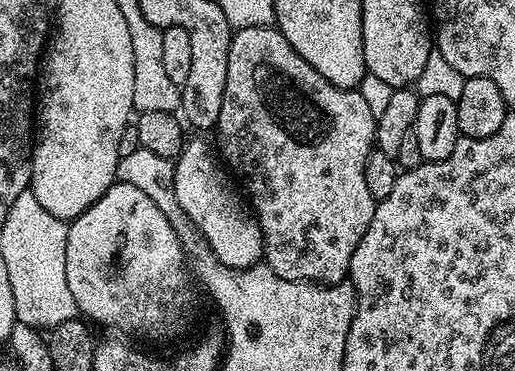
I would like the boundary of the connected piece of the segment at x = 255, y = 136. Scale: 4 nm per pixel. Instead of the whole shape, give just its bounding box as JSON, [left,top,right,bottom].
[217,25,377,286]

